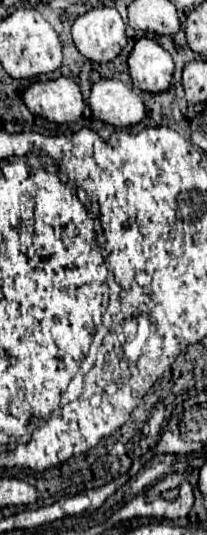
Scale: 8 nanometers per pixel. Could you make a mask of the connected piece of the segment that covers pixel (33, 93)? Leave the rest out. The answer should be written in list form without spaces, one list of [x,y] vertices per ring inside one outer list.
[[[65,76],[33,82],[21,98],[33,114],[39,114],[55,124],[69,124],[79,120],[85,108],[79,86]]]

